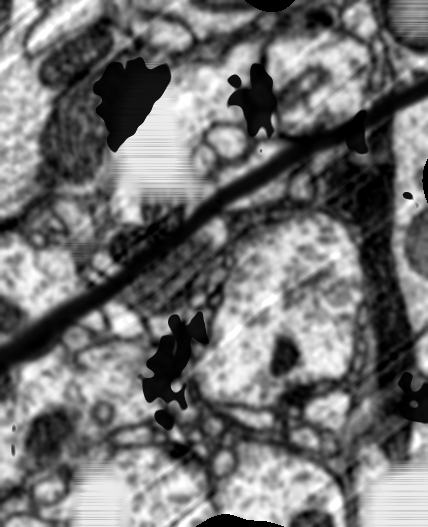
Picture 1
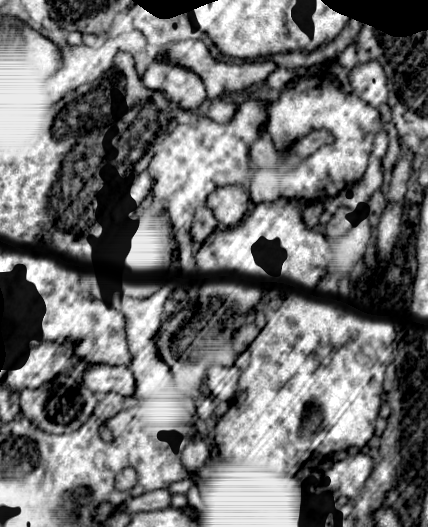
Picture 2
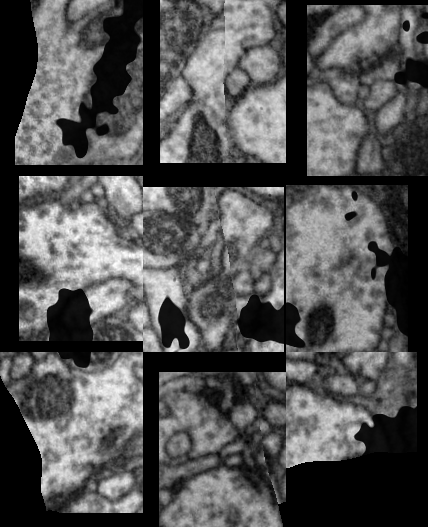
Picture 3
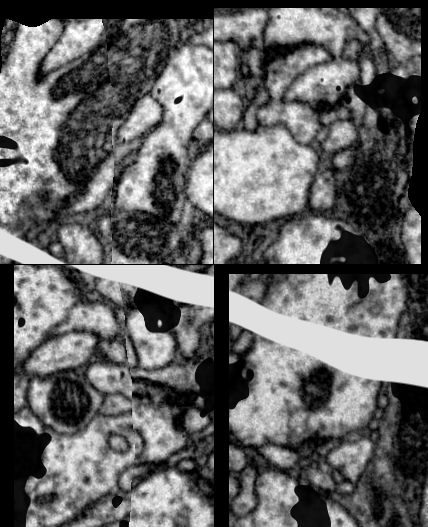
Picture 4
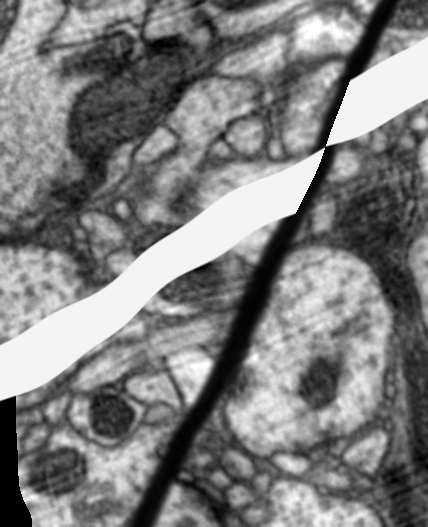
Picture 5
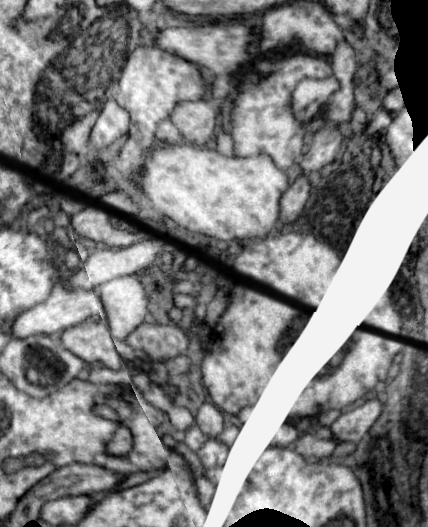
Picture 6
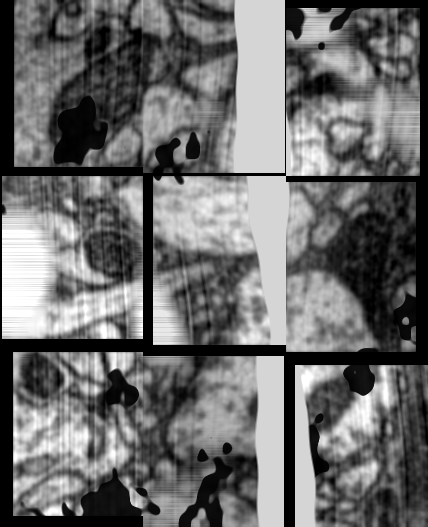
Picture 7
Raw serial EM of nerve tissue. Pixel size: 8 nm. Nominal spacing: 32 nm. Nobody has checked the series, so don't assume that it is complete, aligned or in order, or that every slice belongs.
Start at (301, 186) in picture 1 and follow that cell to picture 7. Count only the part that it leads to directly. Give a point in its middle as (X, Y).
(325, 233)

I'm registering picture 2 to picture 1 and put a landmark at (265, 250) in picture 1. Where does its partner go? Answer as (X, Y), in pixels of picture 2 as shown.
(298, 312)

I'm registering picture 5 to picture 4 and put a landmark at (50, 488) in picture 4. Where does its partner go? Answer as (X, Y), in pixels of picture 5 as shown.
(98, 500)

